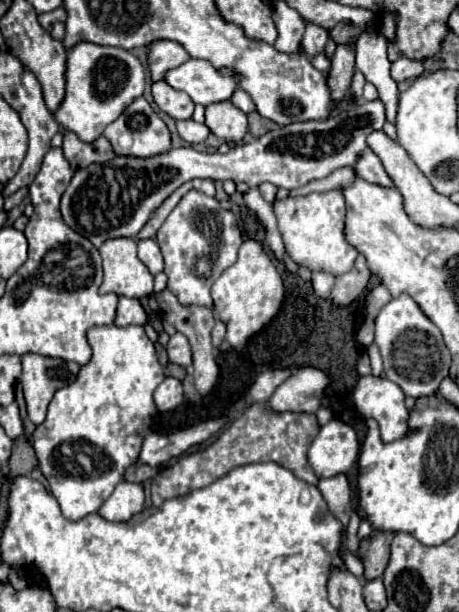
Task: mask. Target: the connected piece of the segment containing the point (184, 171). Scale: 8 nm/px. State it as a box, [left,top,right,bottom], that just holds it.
[61,98,385,248]

